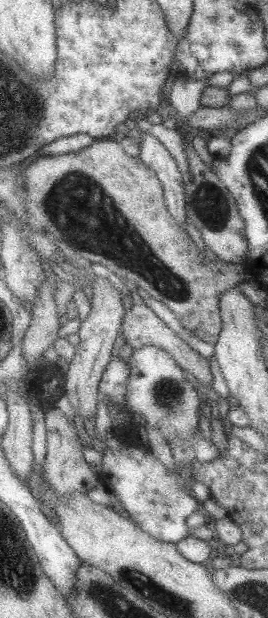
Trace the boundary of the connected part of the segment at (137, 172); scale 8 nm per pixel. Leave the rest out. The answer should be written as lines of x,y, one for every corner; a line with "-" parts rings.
111,138
95,139
87,147
62,155
42,155
25,163
21,172
25,191
24,209
32,222
46,230
47,237
64,241
76,252
76,258
105,266
167,306
178,323
204,342
215,344
221,330
218,296
239,282
252,280
243,262
220,262
217,267
198,252
185,231
180,231
168,215
163,191
153,170
137,157
126,155
119,142

